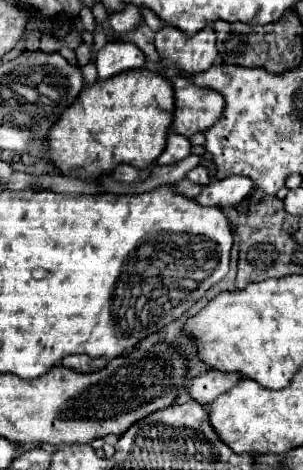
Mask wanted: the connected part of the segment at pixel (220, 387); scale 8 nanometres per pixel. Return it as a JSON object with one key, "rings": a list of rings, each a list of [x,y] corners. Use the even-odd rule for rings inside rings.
{"rings":[[[210,369],[196,379],[190,379],[188,391],[194,401],[206,405],[206,403],[212,403],[218,395],[232,389],[232,385],[236,385],[240,379],[242,377],[238,373],[224,373],[218,369]]]}

